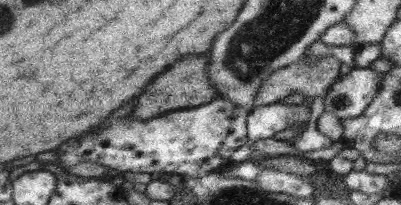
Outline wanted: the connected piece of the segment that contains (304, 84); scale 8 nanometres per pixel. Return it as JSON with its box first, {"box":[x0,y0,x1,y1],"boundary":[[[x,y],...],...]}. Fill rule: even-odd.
{"box":[253,53,346,109],"boundary":[[[306,53],[296,63],[281,67],[262,80],[253,107],[256,109],[279,102],[295,93],[305,97],[312,95],[312,98],[319,96],[322,93],[322,79],[334,81],[340,76],[338,67],[345,67],[346,70],[346,66],[335,57],[310,58]]]}

